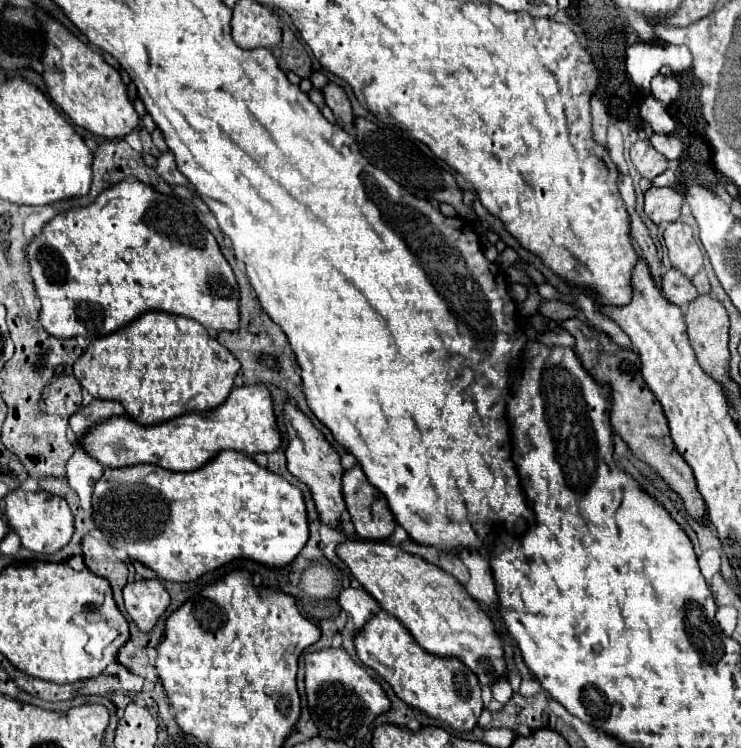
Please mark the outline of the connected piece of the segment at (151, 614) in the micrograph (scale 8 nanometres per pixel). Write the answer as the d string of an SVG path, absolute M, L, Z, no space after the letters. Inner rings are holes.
M159 579L129 581L123 587L123 599L129 617L141 631L151 631L169 605L169 593Z

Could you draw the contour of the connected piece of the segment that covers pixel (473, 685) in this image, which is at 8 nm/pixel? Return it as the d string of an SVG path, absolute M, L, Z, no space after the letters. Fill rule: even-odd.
M383 609L373 613L363 629L355 633L353 643L361 663L375 669L409 707L417 707L429 717L435 717L459 731L471 731L477 725L483 701L475 673L471 673L471 669L467 669L467 665L457 657L447 659L423 651L397 617Z

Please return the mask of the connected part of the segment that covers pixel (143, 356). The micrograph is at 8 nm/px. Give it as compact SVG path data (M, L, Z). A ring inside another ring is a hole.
M147 311L127 327L121 327L107 337L95 339L73 365L77 381L91 397L115 399L123 403L129 417L133 417L141 425L155 425L183 415L185 411L213 409L221 405L233 387L237 371L239 361L231 357L231 353L227 353L227 349L223 349L223 345L219 345L219 341L203 325L165 311Z

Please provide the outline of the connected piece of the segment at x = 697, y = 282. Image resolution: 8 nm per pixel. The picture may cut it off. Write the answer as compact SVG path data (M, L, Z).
M701 271L695 279L693 279L693 285L697 287L697 293L699 295L709 295L711 293L711 285L709 285L709 279L707 279L707 273Z

